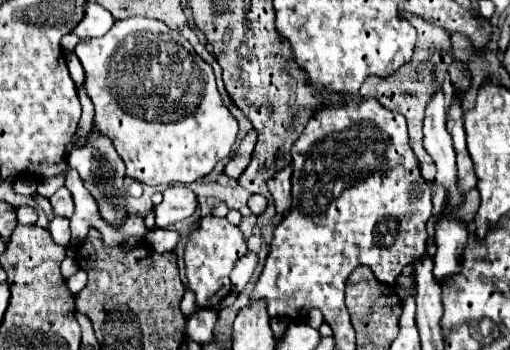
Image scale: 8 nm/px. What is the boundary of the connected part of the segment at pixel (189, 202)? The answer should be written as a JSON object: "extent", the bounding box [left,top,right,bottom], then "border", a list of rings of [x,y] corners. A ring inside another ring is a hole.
{"extent":[155,186,197,228],"border":[[[171,186],[163,192],[163,202],[155,206],[155,224],[167,228],[173,222],[189,218],[197,208],[197,196],[189,186]]]}

